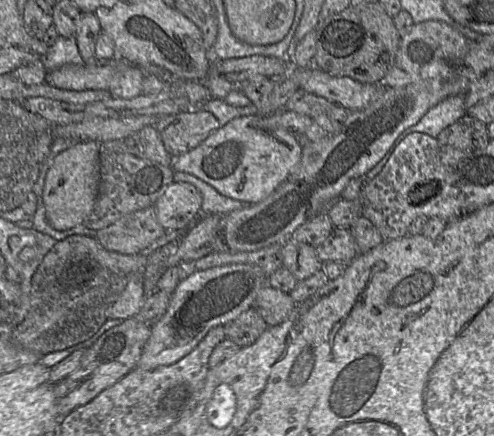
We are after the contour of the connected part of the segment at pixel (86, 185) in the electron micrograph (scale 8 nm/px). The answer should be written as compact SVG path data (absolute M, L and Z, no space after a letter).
M78 142L56 155L47 171L42 195L51 226L63 231L83 224L93 209L98 183L99 143Z

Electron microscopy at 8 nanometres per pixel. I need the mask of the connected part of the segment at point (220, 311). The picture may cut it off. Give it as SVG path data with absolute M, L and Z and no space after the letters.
M227 264L196 271L187 279L180 281L171 296L166 313L151 327L151 335L144 346L137 367L150 371L178 362L193 351L212 328L224 326L251 308L258 291L266 282L267 278L259 268L246 264Z

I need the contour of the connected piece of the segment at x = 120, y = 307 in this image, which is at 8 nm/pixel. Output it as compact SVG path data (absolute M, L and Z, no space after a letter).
M132 275L120 297L106 310L107 319L126 320L139 314L145 301L143 275Z

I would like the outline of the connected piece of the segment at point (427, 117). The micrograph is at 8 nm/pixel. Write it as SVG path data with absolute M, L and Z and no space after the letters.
M462 95L449 96L439 102L436 106L430 108L415 125L400 134L384 158L365 174L365 180L370 180L380 173L395 148L409 134L420 132L437 138L444 128L456 122L466 113Z

